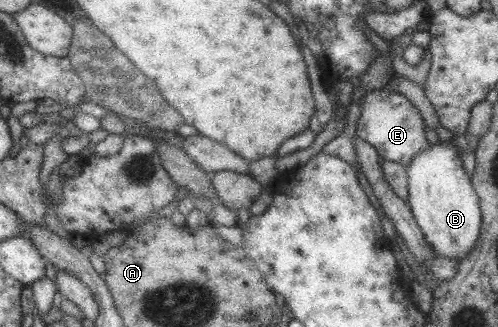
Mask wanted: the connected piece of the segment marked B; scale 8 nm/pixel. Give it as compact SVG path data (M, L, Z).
M452 141L449 143L436 142L430 144L429 150L416 153L406 168L408 181L407 203L410 213L416 221L424 240L431 246L433 253L447 259L461 262L467 257L474 243L478 241L482 217L480 216L479 201L475 190L472 188L470 177L463 170L460 150L455 148Z

